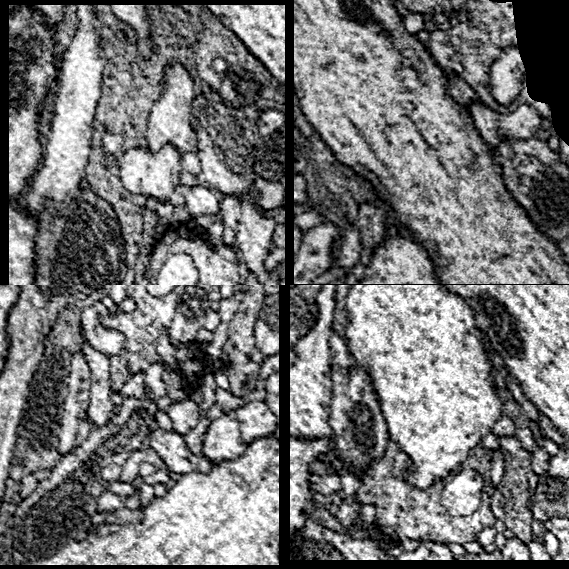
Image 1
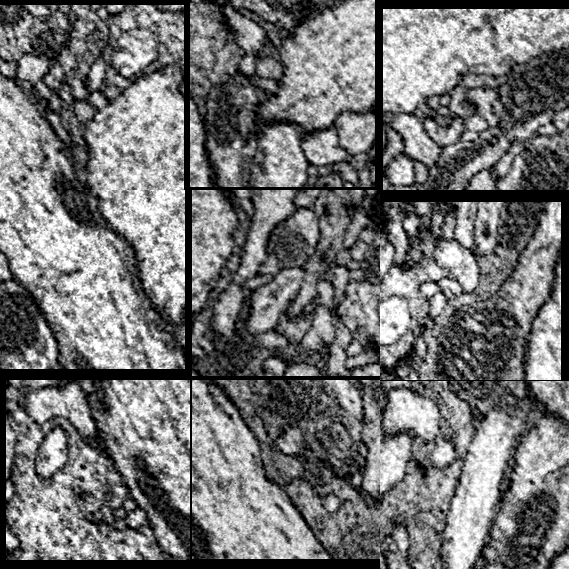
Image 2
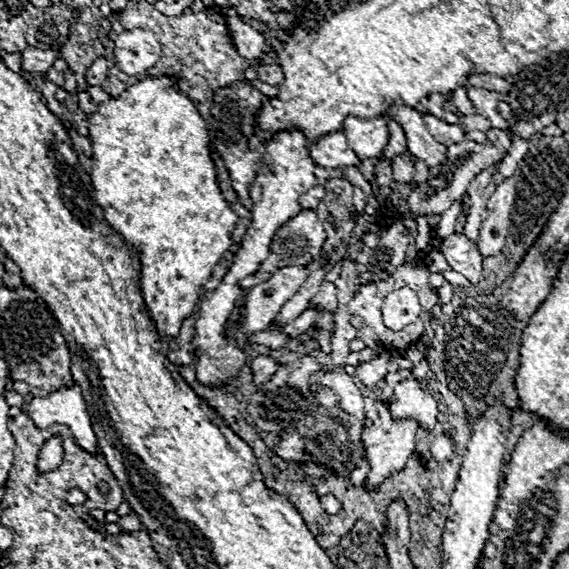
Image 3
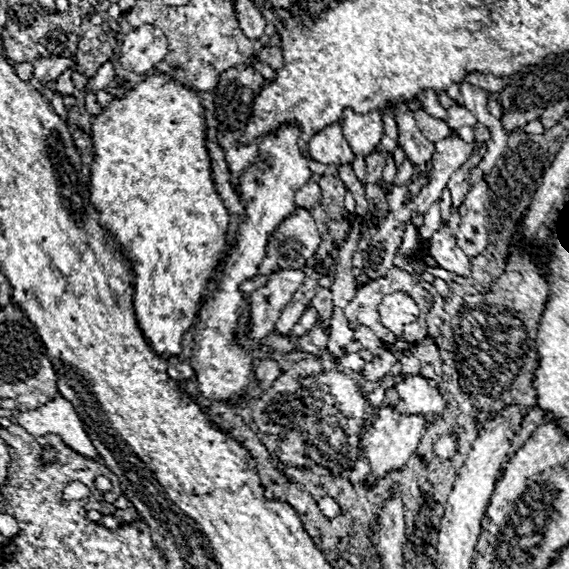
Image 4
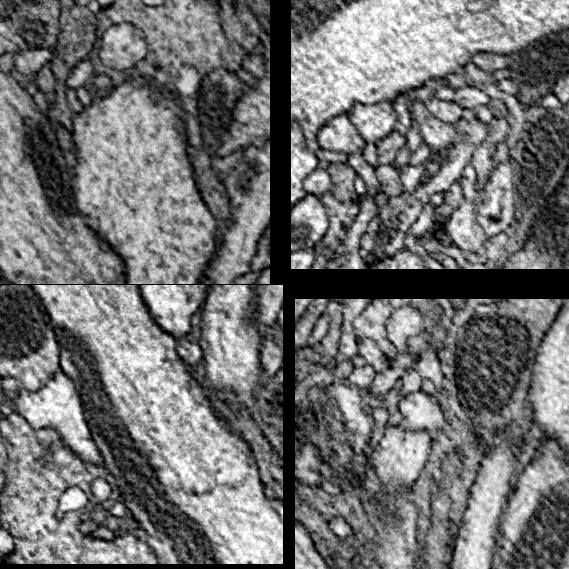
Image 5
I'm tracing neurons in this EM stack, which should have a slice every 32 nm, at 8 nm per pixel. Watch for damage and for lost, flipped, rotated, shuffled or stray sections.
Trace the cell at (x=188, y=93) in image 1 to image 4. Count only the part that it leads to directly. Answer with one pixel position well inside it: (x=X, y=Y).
(x=392, y=440)

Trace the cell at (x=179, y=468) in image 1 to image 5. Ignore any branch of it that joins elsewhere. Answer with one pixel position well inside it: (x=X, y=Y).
(x=436, y=135)

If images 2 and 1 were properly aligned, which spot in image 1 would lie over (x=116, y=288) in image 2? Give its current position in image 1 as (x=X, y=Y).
(x=454, y=248)

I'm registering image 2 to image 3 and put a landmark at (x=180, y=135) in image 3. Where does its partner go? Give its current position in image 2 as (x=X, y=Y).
(x=173, y=139)

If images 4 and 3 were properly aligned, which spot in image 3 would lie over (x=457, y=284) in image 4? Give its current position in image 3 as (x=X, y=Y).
(x=460, y=284)

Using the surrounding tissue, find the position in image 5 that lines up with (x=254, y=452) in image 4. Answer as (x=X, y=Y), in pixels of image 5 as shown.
(x=256, y=445)

